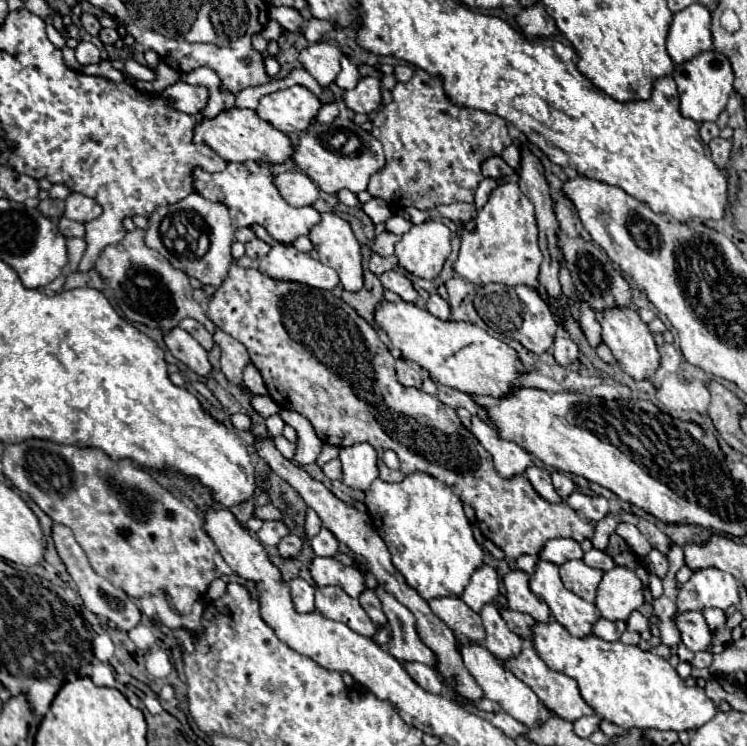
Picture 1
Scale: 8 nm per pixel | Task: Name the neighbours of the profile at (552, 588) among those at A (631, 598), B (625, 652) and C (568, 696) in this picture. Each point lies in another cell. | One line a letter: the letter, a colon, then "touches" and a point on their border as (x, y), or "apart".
A: touches (597, 609)
B: touches (569, 632)
C: apart

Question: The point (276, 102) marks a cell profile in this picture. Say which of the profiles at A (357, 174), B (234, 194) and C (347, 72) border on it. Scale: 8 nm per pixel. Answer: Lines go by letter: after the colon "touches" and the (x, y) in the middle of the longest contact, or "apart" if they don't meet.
A: touches (307, 127)
B: apart
C: apart

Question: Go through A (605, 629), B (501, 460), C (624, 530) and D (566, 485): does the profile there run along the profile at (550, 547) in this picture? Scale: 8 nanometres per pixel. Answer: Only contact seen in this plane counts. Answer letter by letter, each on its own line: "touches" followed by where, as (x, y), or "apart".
A: apart
B: apart
C: apart
D: apart

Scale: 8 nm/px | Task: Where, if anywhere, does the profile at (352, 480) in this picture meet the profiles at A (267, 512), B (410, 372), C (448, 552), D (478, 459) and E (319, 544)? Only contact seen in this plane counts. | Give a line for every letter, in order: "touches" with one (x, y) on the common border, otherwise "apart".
A: apart
B: apart
C: touches (371, 483)
D: touches (370, 447)
E: apart

